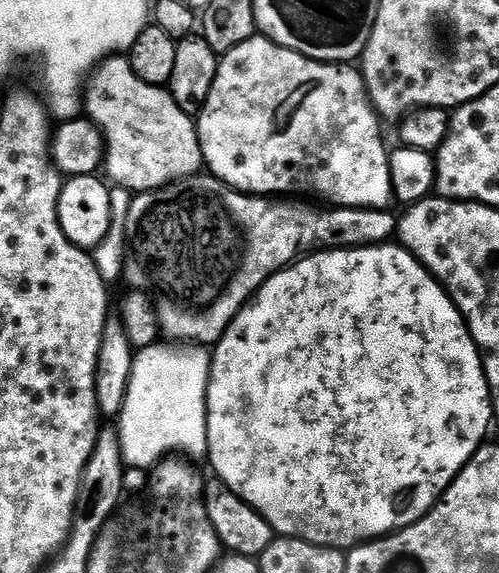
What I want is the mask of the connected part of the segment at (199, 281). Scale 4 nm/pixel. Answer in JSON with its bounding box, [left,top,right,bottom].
[125,173,398,345]

